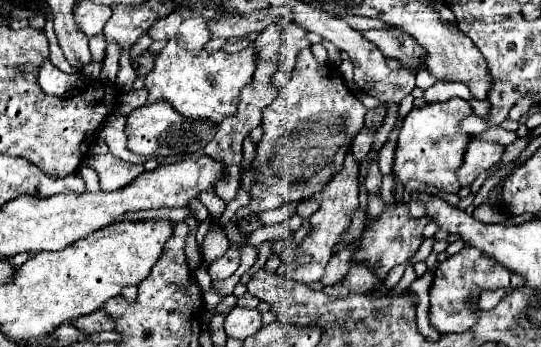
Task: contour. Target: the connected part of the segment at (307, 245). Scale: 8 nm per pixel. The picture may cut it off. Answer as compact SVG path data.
M349 151L345 161L343 161L343 169L337 171L329 181L327 185L323 187L321 191L321 207L317 213L311 215L311 233L303 239L303 243L299 245L301 251L309 253L313 257L313 261L309 265L303 265L299 267L299 271L293 271L291 273L291 279L293 281L299 281L299 283L315 283L315 281L321 281L323 273L325 273L325 267L331 259L331 247L335 245L335 241L339 239L339 235L351 225L351 219L359 207L359 183L357 183L357 177L359 177L359 163L355 161L355 155Z

